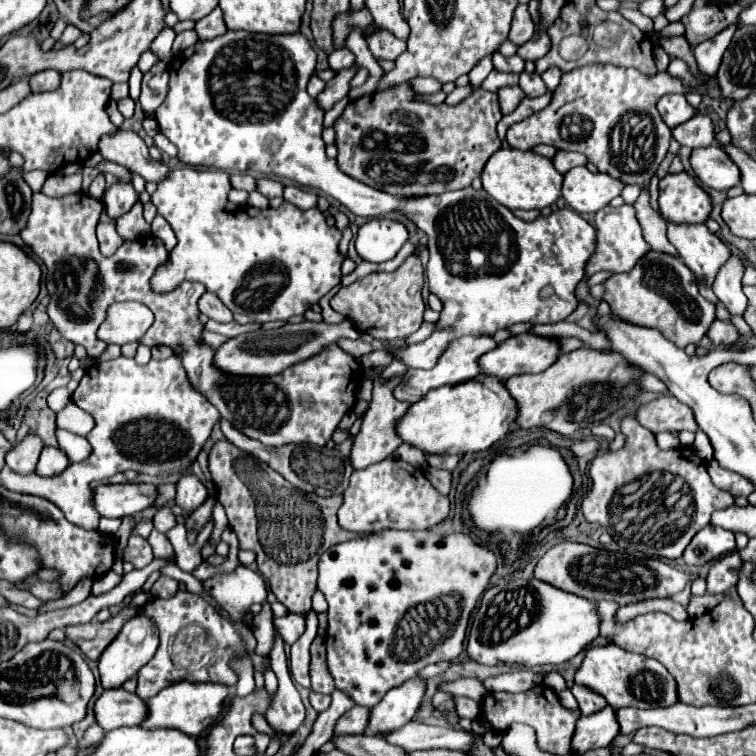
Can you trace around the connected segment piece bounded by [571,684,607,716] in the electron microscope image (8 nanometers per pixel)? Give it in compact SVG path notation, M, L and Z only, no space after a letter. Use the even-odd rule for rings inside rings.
M573 684L571 692L573 692L573 696L575 696L575 698L577 698L577 702L579 702L581 716L589 716L589 714L597 712L599 708L607 706L607 702L603 700L603 696L599 696L597 692L593 692L593 690L591 690L591 688L587 688L587 686Z

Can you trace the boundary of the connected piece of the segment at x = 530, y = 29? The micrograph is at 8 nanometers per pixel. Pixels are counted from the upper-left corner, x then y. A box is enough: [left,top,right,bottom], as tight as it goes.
[509,4,535,46]

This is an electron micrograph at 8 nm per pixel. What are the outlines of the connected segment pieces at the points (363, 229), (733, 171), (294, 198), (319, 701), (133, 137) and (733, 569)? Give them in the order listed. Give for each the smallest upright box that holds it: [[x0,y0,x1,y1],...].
[[355,218,407,264],[691,144,741,190],[283,186,317,210],[309,692,331,712],[97,128,169,182],[707,552,741,594]]

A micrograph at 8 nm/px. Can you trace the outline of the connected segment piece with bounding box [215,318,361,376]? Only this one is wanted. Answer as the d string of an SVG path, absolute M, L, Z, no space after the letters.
M345 318L339 324L327 324L327 322L299 322L299 324L285 324L275 330L257 330L249 334L241 334L237 338L227 340L217 352L215 352L215 364L231 374L249 374L249 376L273 376L283 372L285 368L291 368L293 364L299 364L311 356L317 356L323 348L335 344L339 338L357 340L361 332L353 326L349 318Z

